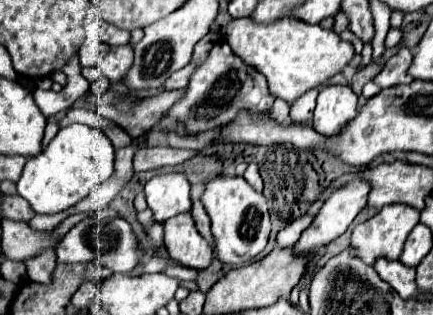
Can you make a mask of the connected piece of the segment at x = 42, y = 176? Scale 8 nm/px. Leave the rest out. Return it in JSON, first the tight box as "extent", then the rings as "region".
{"extent":[16,124,114,214],"region":[[[70,124],[70,126],[60,128],[60,132],[50,140],[48,148],[40,156],[30,158],[26,162],[24,172],[20,180],[16,182],[16,192],[30,204],[30,208],[36,214],[56,214],[84,200],[98,184],[106,182],[112,174],[114,174],[114,148],[110,140],[98,128],[90,128],[86,124]]]}

